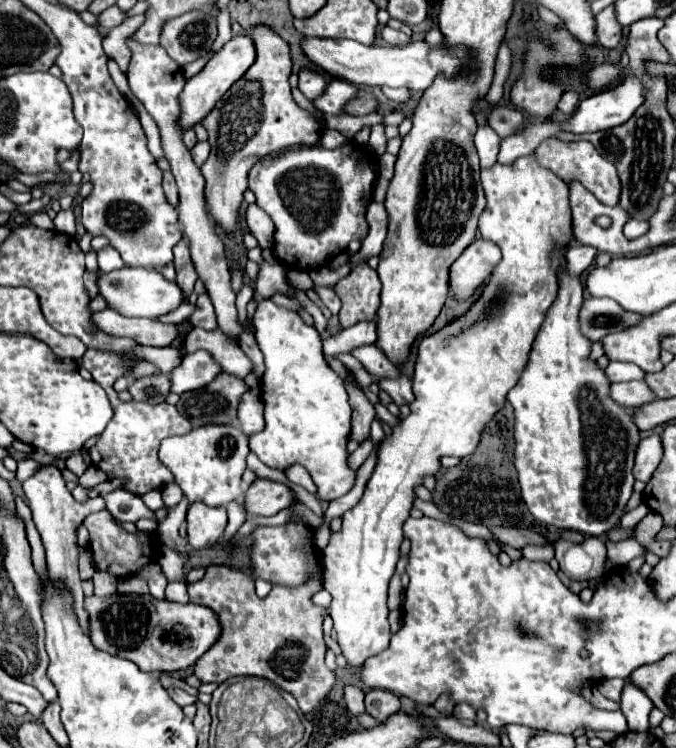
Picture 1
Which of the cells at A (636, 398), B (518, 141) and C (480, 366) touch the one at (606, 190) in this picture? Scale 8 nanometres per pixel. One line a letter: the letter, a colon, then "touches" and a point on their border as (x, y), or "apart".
A: apart
B: touches (541, 141)
C: touches (549, 170)

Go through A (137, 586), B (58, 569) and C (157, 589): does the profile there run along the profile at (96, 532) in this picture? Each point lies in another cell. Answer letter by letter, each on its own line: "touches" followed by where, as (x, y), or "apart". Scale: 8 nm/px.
A: touches (127, 576)
B: touches (91, 513)
C: touches (145, 565)

